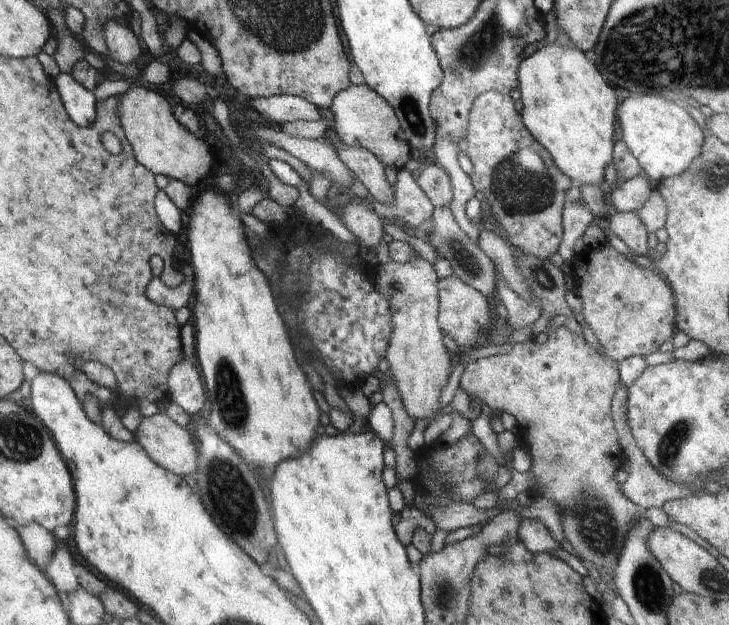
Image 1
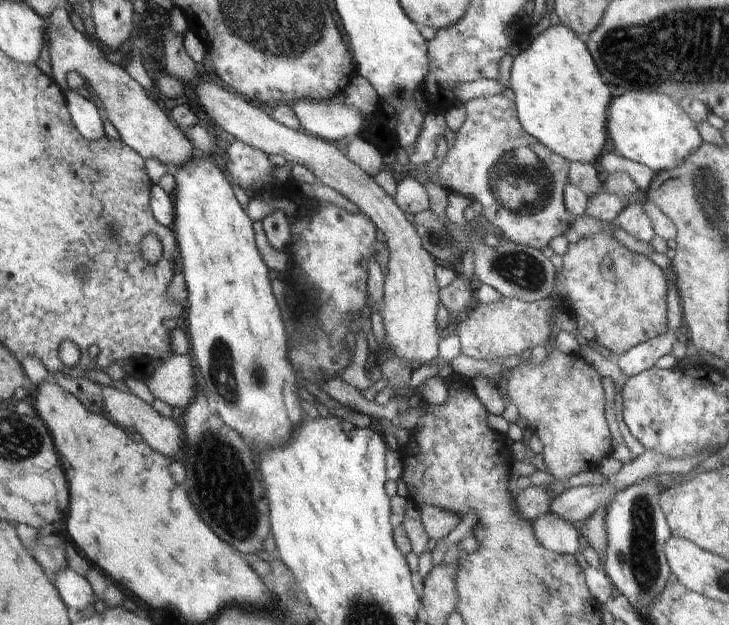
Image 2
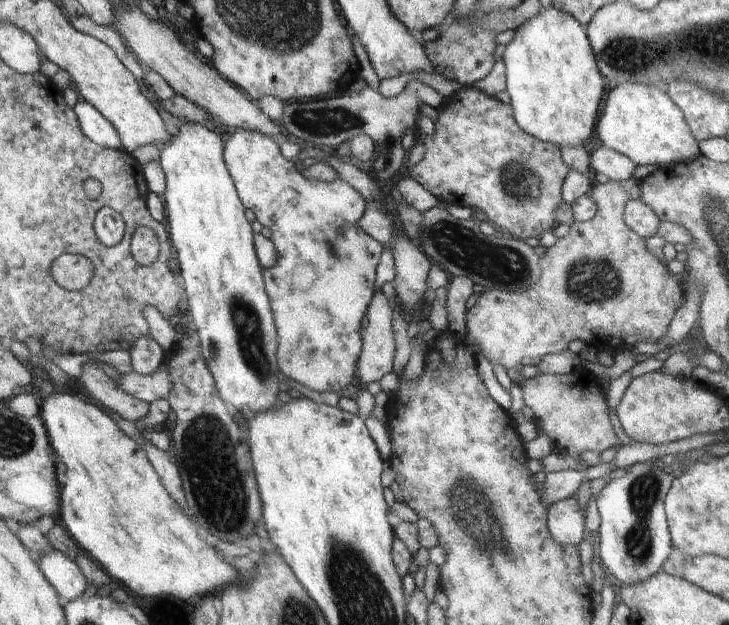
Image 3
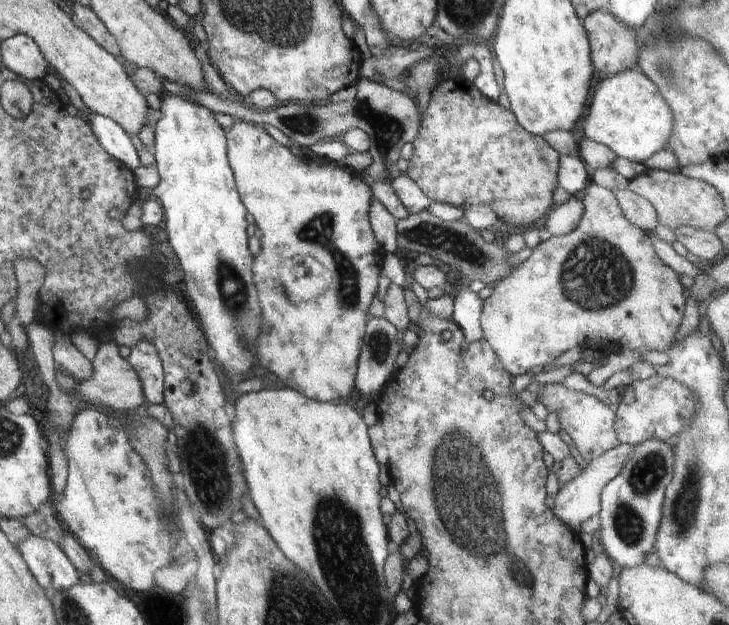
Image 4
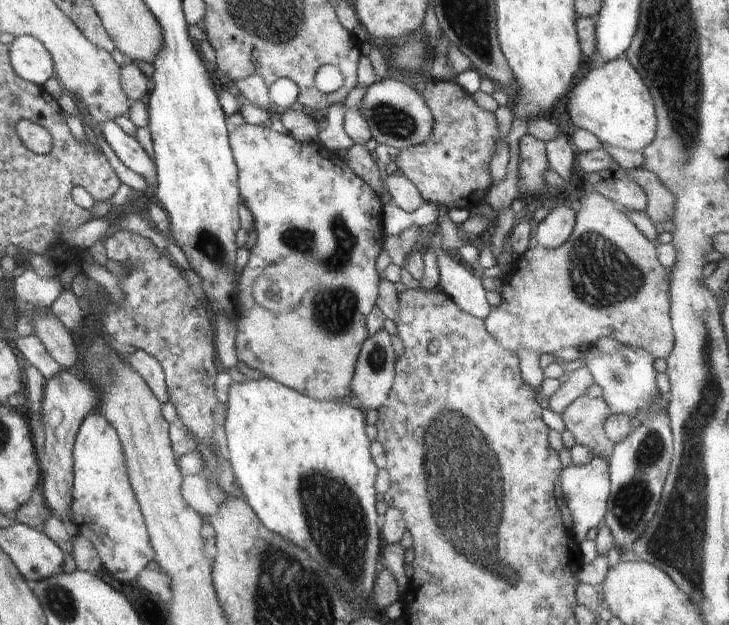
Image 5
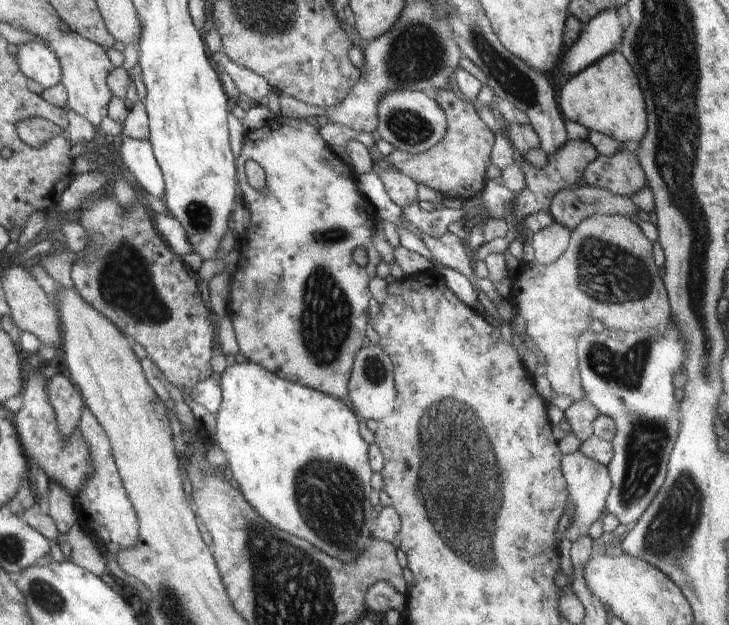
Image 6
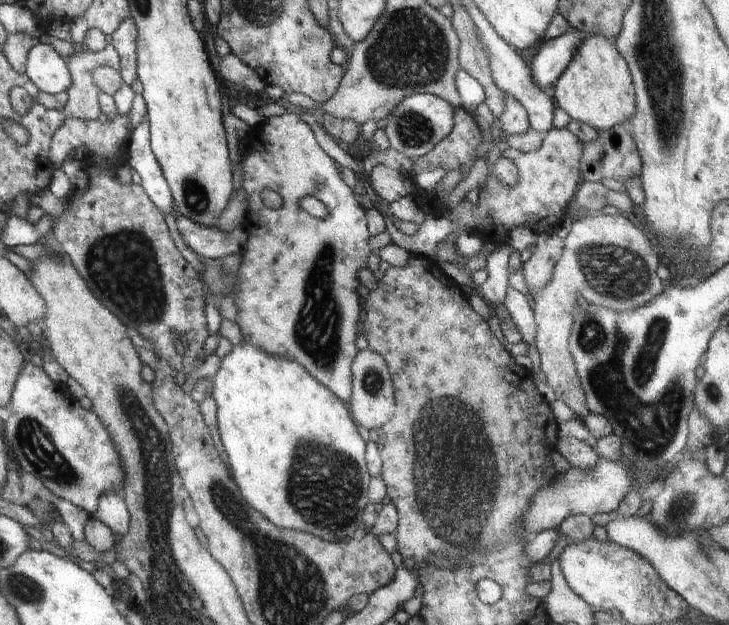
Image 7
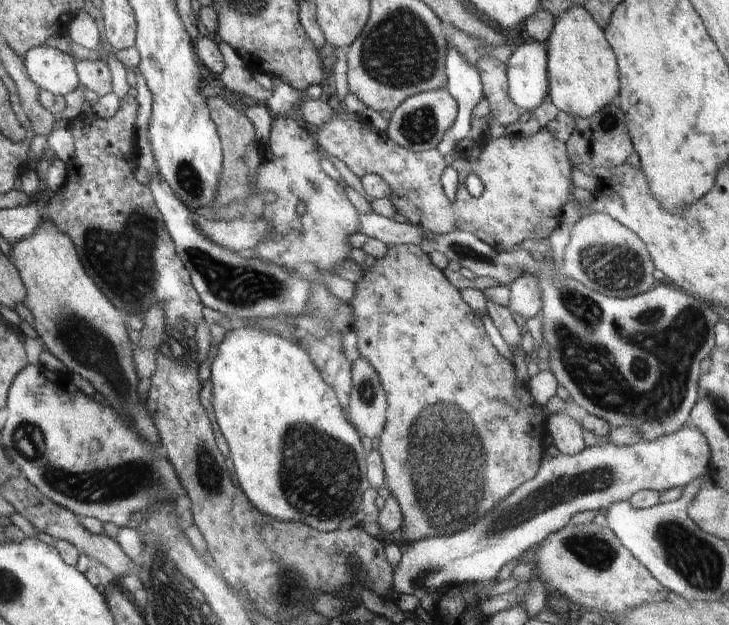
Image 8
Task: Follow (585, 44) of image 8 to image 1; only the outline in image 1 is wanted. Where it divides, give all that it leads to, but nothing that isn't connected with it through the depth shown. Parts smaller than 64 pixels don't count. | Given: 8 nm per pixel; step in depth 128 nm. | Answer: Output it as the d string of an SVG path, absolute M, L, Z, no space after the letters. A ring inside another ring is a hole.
M649 94L628 96L617 107L622 141L634 156L644 174L657 182L680 175L701 152L703 130L691 118L684 104Z

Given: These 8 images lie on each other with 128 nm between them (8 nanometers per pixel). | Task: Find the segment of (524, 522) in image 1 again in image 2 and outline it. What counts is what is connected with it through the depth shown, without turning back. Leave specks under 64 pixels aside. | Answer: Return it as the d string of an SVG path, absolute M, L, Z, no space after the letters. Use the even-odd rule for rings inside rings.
M548 512L532 524L535 536L547 550L570 556L582 550L580 530L559 515Z

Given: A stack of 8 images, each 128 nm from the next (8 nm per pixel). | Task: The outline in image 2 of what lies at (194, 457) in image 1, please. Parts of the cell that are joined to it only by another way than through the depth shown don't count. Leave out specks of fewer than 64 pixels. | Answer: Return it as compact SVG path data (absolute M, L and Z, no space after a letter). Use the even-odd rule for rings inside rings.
M101 386L101 396L103 399L103 406L105 407L105 414L109 416L112 422L115 422L120 427L134 427L136 431L142 435L143 440L157 452L170 459L174 458L179 452L181 445L181 426L176 419L161 418L158 412L137 398L132 392L122 392L118 388L111 388L110 386Z

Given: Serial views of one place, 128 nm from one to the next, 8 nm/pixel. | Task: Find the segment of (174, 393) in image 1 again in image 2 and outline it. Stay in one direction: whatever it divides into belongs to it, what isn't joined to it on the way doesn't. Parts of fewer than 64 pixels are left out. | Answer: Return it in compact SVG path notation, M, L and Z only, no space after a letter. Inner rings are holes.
M169 355L145 382L157 403L172 408L185 408L195 396L196 383L188 355Z

